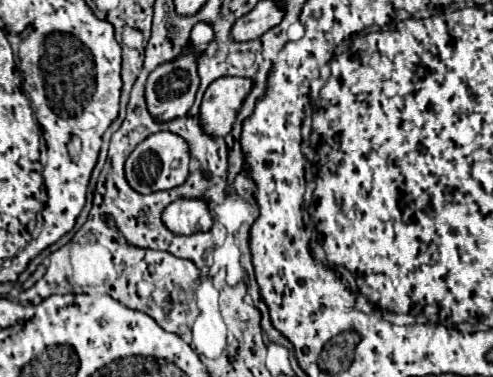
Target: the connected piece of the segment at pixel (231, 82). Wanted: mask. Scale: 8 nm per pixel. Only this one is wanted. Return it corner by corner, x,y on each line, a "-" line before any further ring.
226,76
214,80
208,86
200,106
202,128
216,138
224,138
232,130
236,116
252,88
254,84
250,84
246,78

